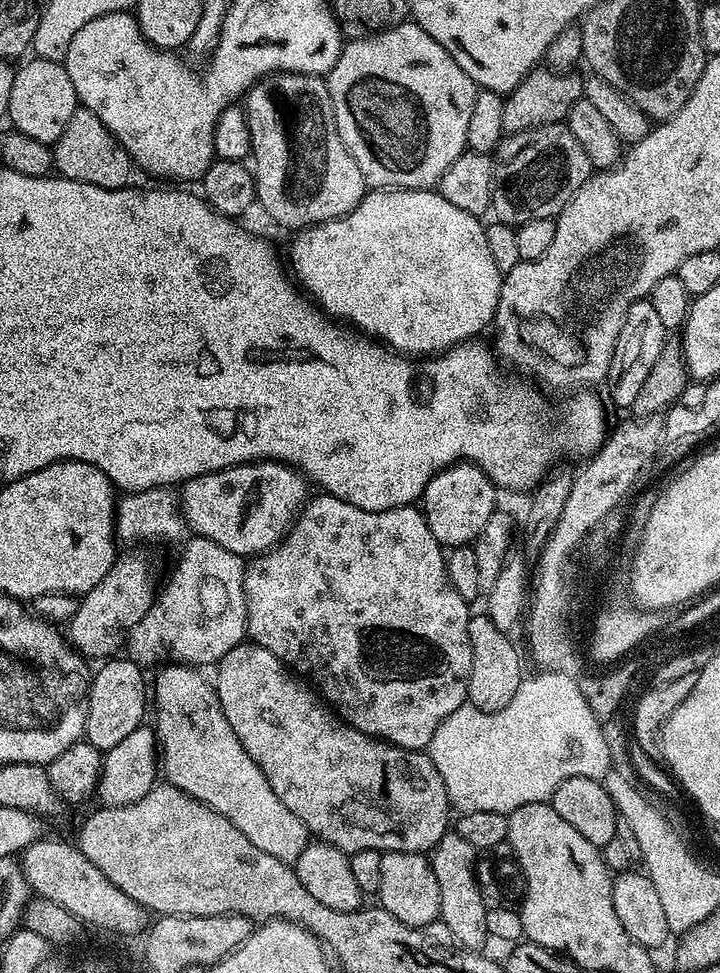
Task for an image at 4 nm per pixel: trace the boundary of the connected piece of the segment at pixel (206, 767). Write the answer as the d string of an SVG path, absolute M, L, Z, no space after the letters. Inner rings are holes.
M172 662L167 665L156 676L156 689L151 689L150 696L156 699L156 724L154 723L154 731L158 741L159 763L162 765L162 776L167 783L177 787L178 790L184 791L187 795L200 800L209 807L215 808L218 814L224 816L229 815L230 809L226 805L220 804L220 796L232 796L232 804L236 809L231 810L230 816L234 826L238 828L250 840L256 844L259 850L269 851L274 858L278 858L285 862L295 862L302 854L302 850L306 850L306 846L310 843L310 833L308 827L300 821L294 814L290 814L290 810L286 810L286 806L282 806L282 802L276 798L274 790L270 786L270 782L266 782L266 774L262 774L262 770L254 762L254 758L250 758L250 754L244 752L242 742L238 742L238 738L234 734L234 730L230 726L230 722L226 722L224 711L220 708L220 703L216 697L216 689L203 676L203 671L197 670L192 666L185 666L179 662ZM267 804L272 804L272 846L259 836L260 820L256 815L259 814L260 808L264 808Z

